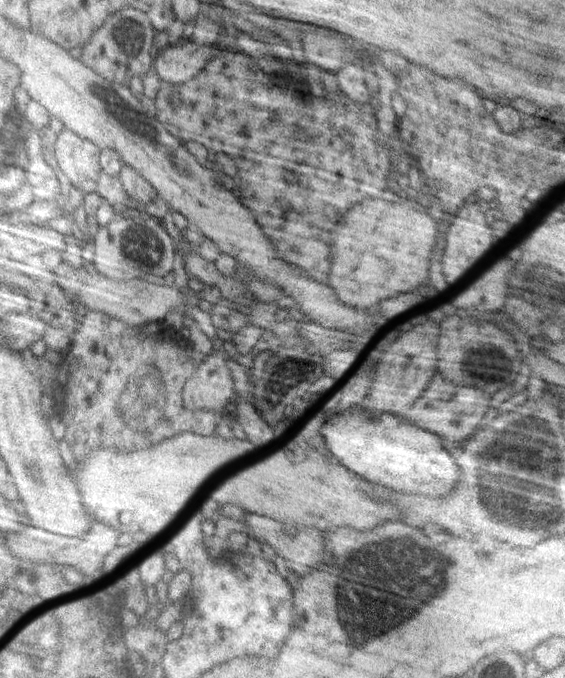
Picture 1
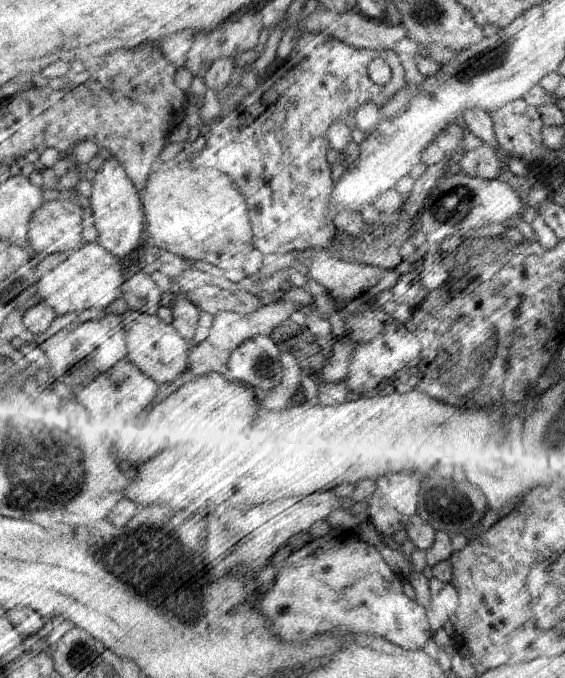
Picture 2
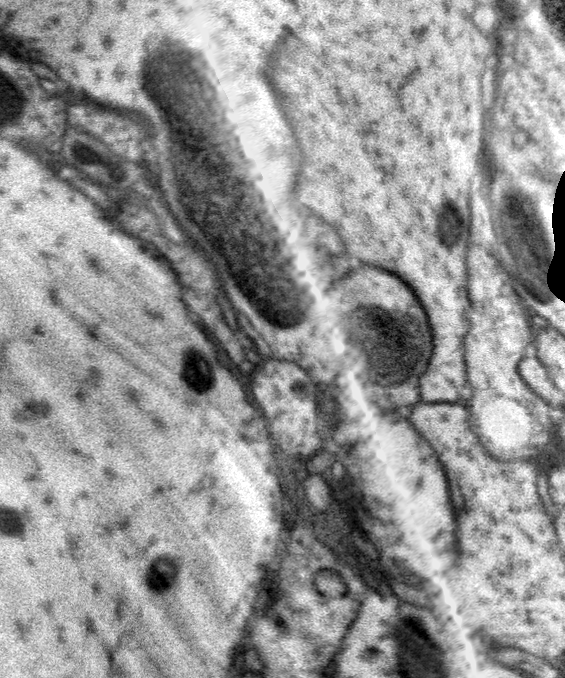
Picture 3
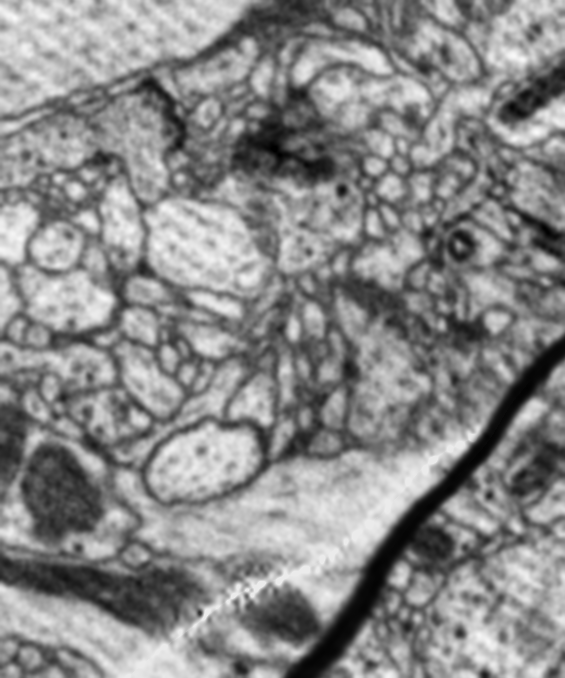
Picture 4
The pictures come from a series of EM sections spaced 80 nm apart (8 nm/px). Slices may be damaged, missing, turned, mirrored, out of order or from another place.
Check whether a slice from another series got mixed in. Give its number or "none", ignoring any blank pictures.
3

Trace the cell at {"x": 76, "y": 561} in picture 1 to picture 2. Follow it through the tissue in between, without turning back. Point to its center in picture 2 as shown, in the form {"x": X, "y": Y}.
{"x": 497, "y": 485}

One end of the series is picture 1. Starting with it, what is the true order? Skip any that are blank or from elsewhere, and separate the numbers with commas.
1, 2, 4

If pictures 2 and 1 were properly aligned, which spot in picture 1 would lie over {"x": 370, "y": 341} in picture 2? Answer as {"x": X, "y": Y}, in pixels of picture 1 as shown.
{"x": 227, "y": 376}

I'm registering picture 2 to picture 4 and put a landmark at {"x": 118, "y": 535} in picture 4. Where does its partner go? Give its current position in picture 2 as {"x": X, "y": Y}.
{"x": 97, "y": 497}

